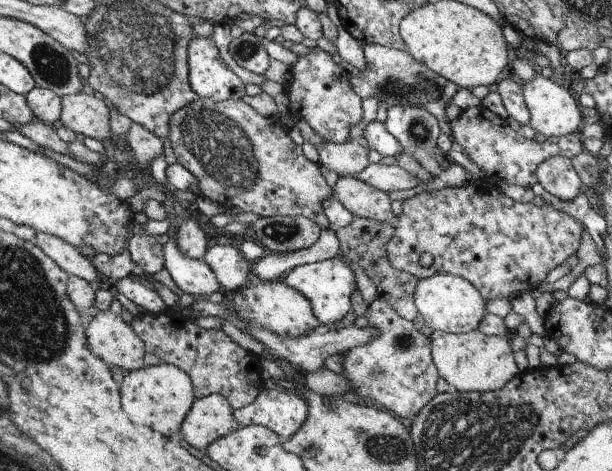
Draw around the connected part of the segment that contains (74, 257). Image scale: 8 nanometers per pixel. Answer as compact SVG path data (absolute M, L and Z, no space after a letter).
M36 231L35 239L36 246L42 248L69 277L74 275L87 280L90 284L93 281L101 281L99 272L92 266L90 260L81 255L80 249L74 248L60 237L40 231Z

